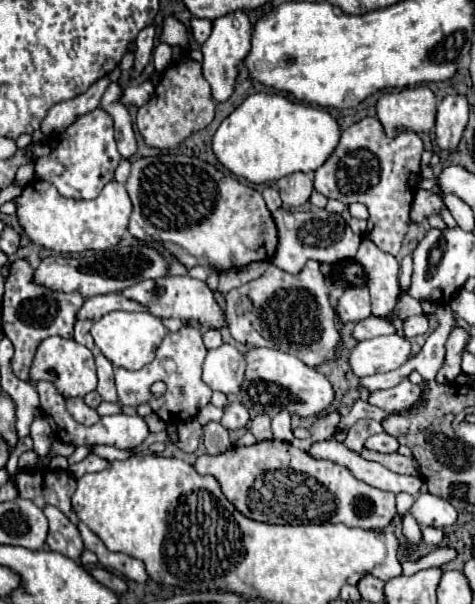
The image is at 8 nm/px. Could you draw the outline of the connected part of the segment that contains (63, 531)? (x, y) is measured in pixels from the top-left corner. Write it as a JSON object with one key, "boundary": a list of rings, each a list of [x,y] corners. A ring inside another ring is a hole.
{"boundary":[[[47,504],[43,512],[49,520],[49,534],[47,534],[49,548],[71,560],[79,560],[83,552],[83,542],[81,542],[81,534],[77,526],[55,506]]]}

